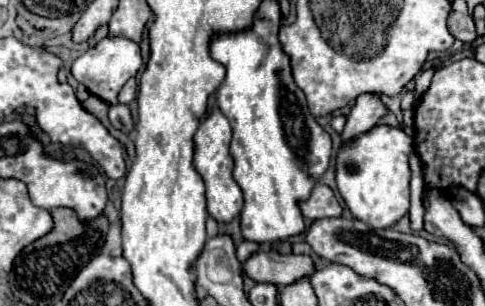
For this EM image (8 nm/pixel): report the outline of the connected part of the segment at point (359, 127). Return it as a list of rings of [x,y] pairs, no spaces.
[[[360,95],[356,99],[356,105],[352,107],[348,119],[346,119],[346,127],[342,131],[342,145],[366,131],[370,131],[380,117],[384,117],[388,111],[382,105],[382,101],[376,95]]]

